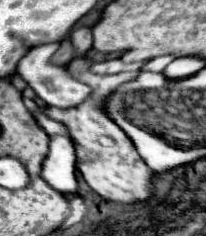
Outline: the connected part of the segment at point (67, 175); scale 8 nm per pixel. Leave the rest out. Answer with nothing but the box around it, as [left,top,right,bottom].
[41,136,77,194]

